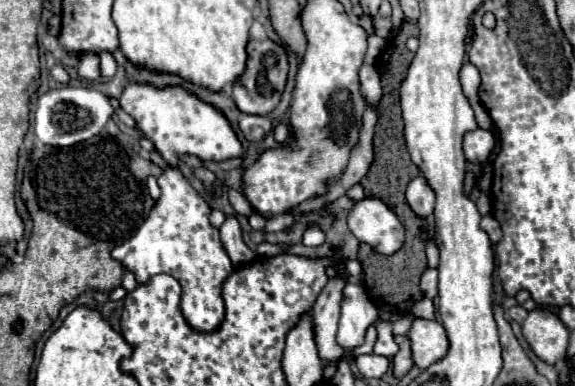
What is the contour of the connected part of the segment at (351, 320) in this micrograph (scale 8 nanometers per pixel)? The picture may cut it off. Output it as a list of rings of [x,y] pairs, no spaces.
[[[347,283],[343,289],[341,301],[341,329],[337,333],[337,341],[343,349],[353,349],[363,345],[365,331],[371,323],[377,321],[377,307],[367,297],[361,285]]]

